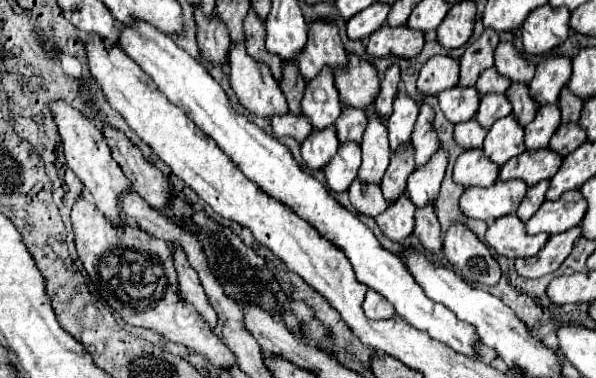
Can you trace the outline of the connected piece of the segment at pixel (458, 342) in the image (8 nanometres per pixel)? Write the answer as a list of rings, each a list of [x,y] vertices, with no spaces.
[[[144,22],[136,26],[120,24],[120,30],[120,48],[156,82],[156,86],[166,94],[166,98],[178,108],[182,108],[184,114],[200,130],[204,130],[204,134],[208,134],[220,146],[220,150],[224,150],[224,154],[228,154],[228,158],[240,168],[240,172],[248,180],[260,186],[260,190],[264,190],[270,198],[288,206],[302,220],[308,220],[310,226],[316,228],[322,238],[340,248],[350,260],[360,284],[366,284],[368,288],[384,294],[396,308],[396,314],[408,320],[414,328],[428,332],[434,340],[450,346],[460,354],[476,358],[476,342],[480,338],[474,328],[458,320],[456,314],[446,310],[446,306],[432,302],[428,296],[424,296],[424,290],[414,282],[400,258],[384,250],[372,230],[364,222],[360,222],[356,214],[338,204],[322,182],[302,170],[284,144],[280,144],[274,136],[258,128],[248,116],[238,114],[230,106],[226,92],[200,62],[196,62],[188,52],[178,48],[172,38],[166,38],[162,32],[156,32]]]

